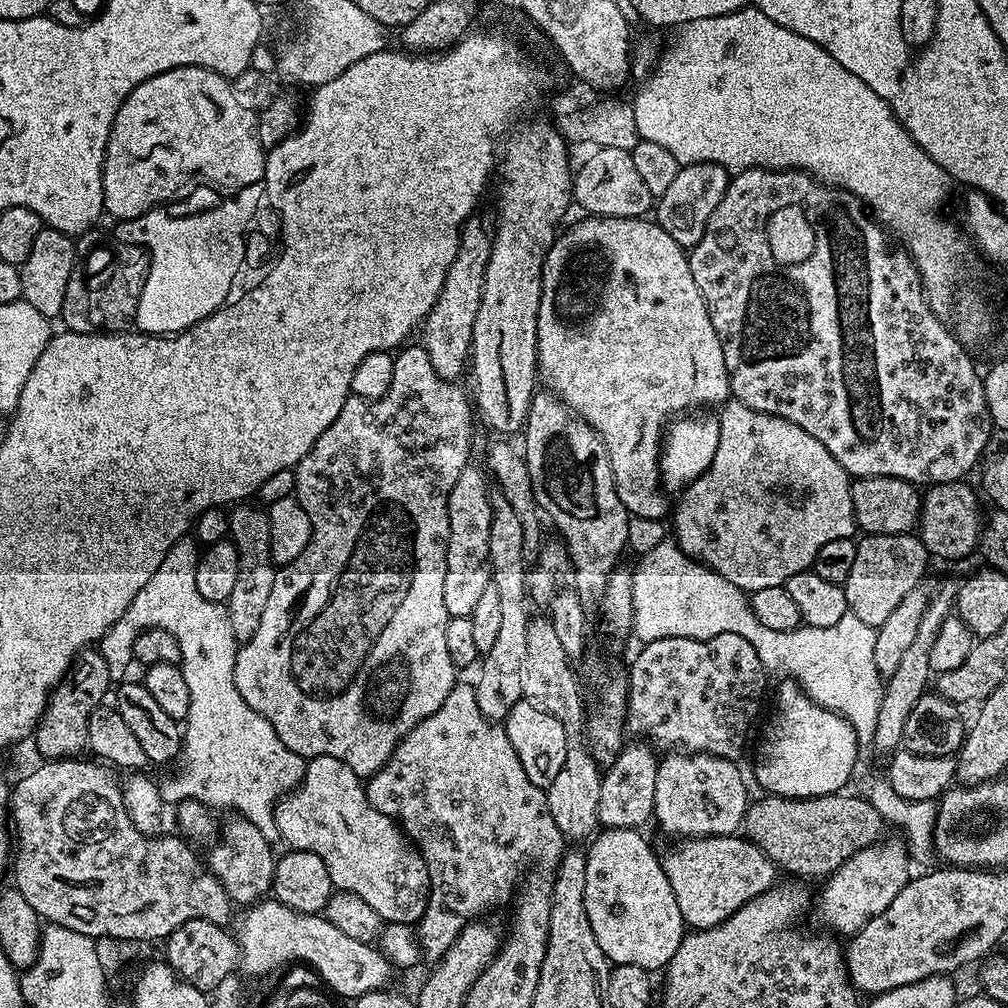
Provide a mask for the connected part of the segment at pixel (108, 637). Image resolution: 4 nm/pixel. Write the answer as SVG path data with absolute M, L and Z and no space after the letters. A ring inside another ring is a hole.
M185 538L174 542L166 558L162 558L162 566L154 570L150 582L146 582L146 586L142 586L142 590L134 594L134 602L130 602L126 614L122 614L122 618L118 618L118 622L114 622L114 626L106 630L106 634L98 642L98 650L102 658L106 658L106 666L112 677L120 678L127 670L128 664L133 663L134 638L138 638L140 632L146 632L149 628L161 628L174 634L180 647L180 669L182 674L186 674L186 687L190 689L190 714L182 724L184 765L173 780L160 784L160 793L165 805L175 806L181 800L197 800L213 810L233 808L233 813L254 822L254 826L262 830L262 838L276 842L280 840L280 831L276 825L277 804L293 790L299 789L304 778L306 760L305 757L294 754L294 750L290 750L286 742L278 738L274 726L270 726L270 722L266 722L262 714L252 710L246 704L246 698L238 694L234 682L238 641L234 638L234 630L230 630L227 607L224 604L208 602L206 598L202 598L202 594L198 594L196 571L199 561L200 552L195 539Z

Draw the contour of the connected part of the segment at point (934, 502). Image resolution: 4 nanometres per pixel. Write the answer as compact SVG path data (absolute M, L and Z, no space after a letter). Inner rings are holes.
M968 482L954 484L934 484L923 489L920 498L920 519L918 521L918 535L924 544L929 557L940 560L964 560L971 552L977 551L982 531L982 516L980 520L980 500L977 492Z

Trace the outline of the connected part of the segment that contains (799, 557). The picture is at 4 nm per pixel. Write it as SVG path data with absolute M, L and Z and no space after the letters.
M735 398L729 399L719 412L720 429L714 432L720 440L717 452L709 468L679 493L680 501L672 516L676 527L674 539L691 560L713 568L745 594L766 590L769 586L782 588L794 574L811 569L818 550L826 542L857 535L852 480L838 458L818 438L806 434L802 426L754 410Z

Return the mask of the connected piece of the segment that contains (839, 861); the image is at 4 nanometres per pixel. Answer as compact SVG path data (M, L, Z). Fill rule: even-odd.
M771 794L761 795L761 800L753 799L744 812L743 835L763 850L775 862L777 869L784 871L785 868L788 874L796 878L808 878L804 876L827 878L836 872L855 852L875 844L877 840L881 839L883 832L880 831L886 828L885 820L863 795L844 795L848 794L811 796L801 800Z

